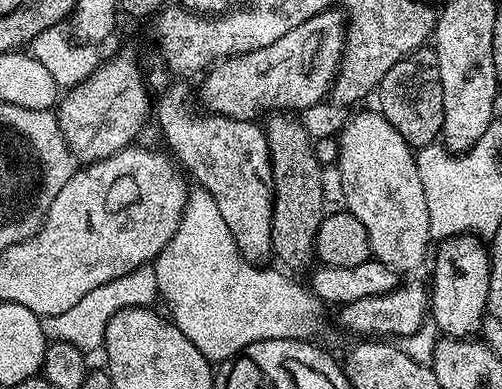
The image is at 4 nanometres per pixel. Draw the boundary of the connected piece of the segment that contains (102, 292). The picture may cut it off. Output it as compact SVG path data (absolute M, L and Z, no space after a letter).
M155 266L139 267L126 277L118 277L106 285L98 285L98 289L86 293L86 297L82 297L78 305L66 309L66 313L47 316L43 320L44 334L49 340L66 341L85 353L99 352L104 345L106 325L110 325L110 319L115 314L127 307L152 307L157 302L159 293Z

